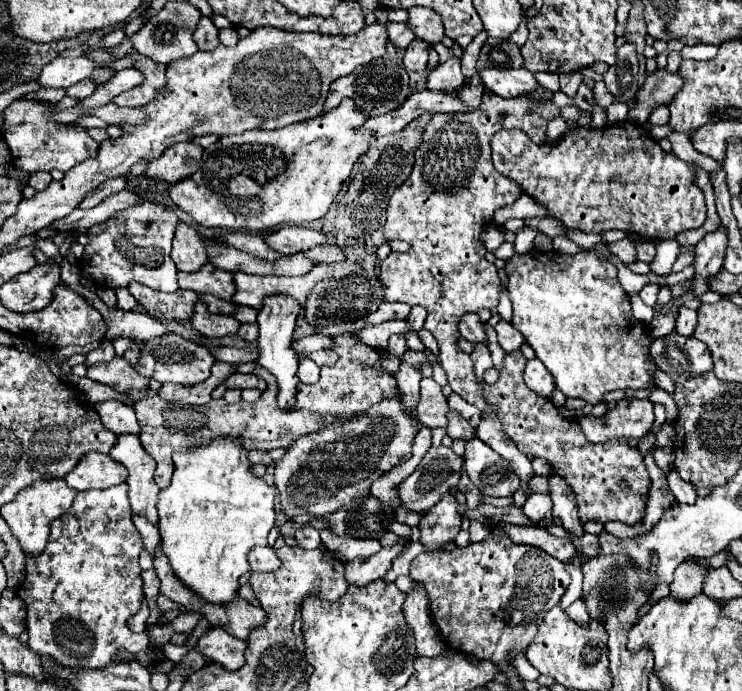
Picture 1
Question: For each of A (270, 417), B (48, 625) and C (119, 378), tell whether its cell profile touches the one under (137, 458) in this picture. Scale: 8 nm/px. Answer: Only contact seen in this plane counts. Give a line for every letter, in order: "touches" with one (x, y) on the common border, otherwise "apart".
A: touches (152, 458)
B: touches (128, 496)
C: apart

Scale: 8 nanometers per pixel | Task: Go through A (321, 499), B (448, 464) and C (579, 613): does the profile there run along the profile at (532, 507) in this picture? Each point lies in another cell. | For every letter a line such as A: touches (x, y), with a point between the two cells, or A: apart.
A: apart
B: apart
C: apart

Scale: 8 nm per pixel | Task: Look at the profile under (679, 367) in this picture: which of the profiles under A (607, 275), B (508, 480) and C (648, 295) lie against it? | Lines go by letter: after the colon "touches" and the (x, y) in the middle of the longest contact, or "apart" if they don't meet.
A: touches (650, 357)
B: apart
C: apart

